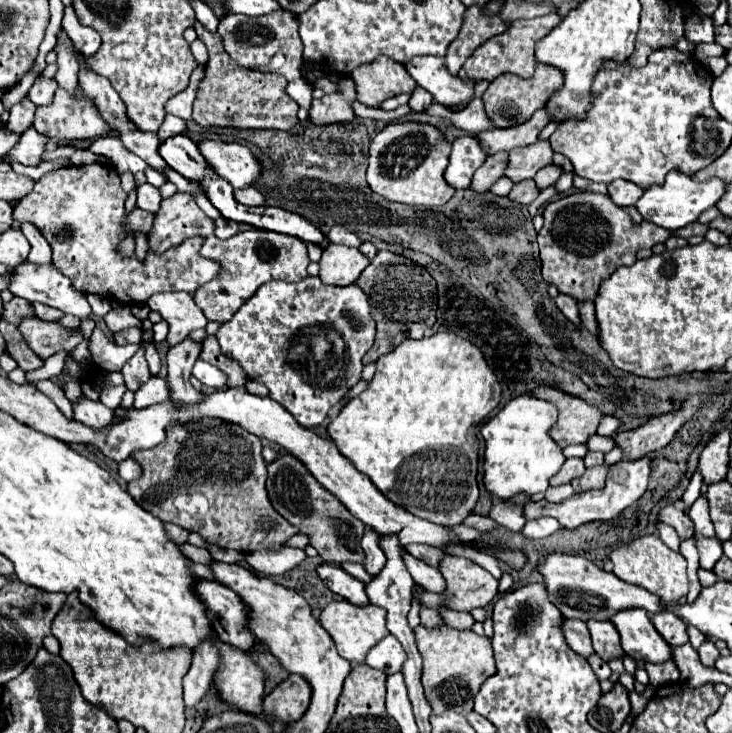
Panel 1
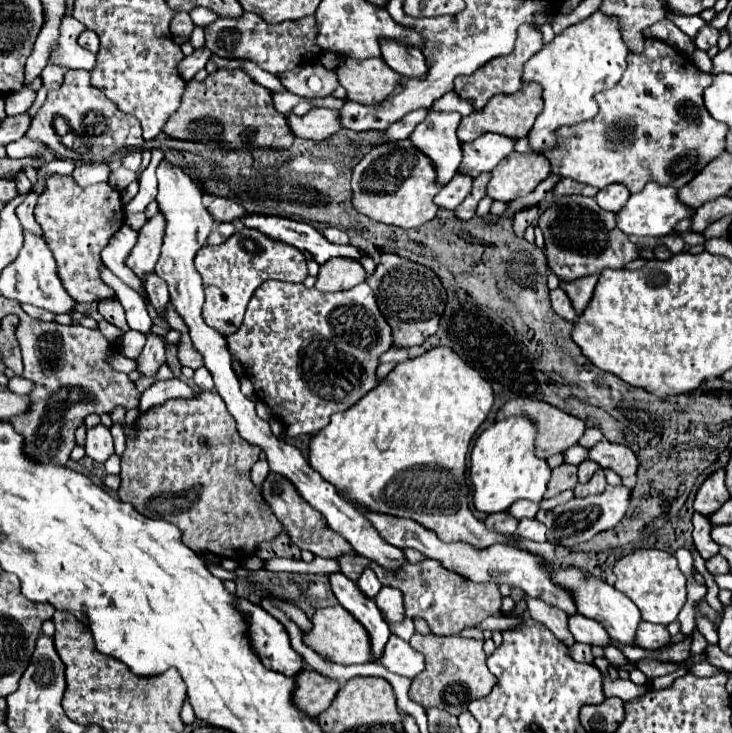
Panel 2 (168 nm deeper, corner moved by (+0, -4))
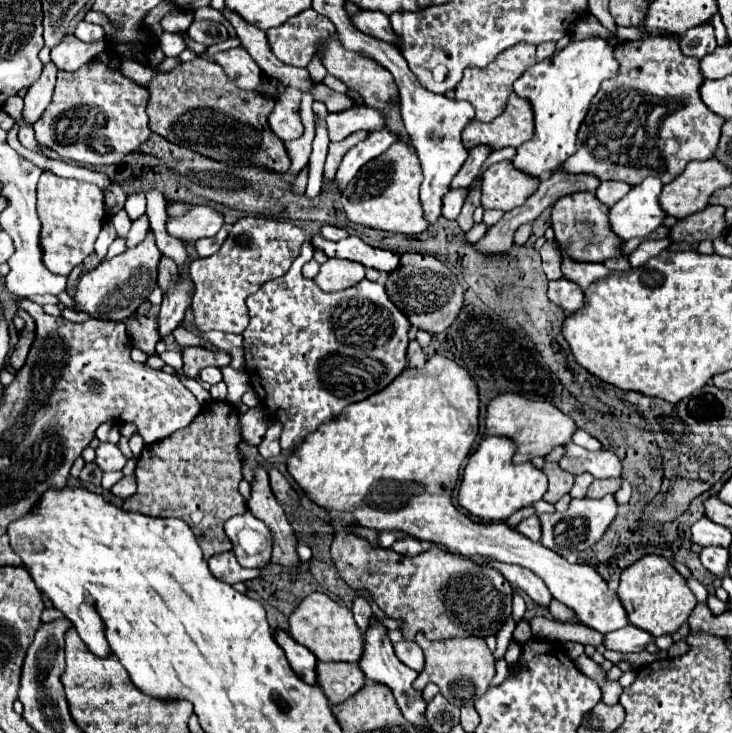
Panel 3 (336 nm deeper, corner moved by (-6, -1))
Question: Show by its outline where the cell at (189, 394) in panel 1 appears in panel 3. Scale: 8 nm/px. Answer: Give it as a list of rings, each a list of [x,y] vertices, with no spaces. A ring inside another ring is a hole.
[[[224,401],[206,405],[188,427],[144,447],[136,465],[138,491],[124,501],[122,509],[150,517],[178,517],[186,521],[198,539],[204,559],[230,551],[232,543],[228,543],[228,537],[224,535],[224,521],[248,509],[238,493],[238,483],[242,481],[238,443],[236,409]]]

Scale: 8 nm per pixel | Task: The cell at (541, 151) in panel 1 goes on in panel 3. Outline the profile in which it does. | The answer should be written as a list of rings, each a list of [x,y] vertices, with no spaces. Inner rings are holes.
[[[500,161],[490,165],[482,177],[482,209],[500,209],[512,211],[522,205],[532,191],[536,191],[538,179],[528,179],[528,175],[520,175],[510,161]]]

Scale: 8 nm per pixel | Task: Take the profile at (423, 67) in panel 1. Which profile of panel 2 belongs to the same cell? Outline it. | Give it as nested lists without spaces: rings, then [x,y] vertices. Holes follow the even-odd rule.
[[[386,42],[382,48],[382,58],[404,78],[426,78],[428,66],[420,50],[406,50],[398,42]]]

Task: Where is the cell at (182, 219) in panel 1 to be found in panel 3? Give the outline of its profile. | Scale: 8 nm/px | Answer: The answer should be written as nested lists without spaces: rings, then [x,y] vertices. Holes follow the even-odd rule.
[[[150,231],[140,245],[124,251],[118,257],[102,261],[96,269],[80,277],[74,295],[74,311],[84,311],[92,319],[104,321],[124,321],[132,317],[138,307],[148,299],[152,287],[156,287],[160,255],[162,253],[154,243],[154,233]]]

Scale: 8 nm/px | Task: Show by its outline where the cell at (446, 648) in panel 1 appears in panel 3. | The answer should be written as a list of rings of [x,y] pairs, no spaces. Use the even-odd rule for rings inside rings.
[[[416,635],[416,643],[424,651],[424,669],[418,673],[414,687],[418,691],[428,683],[436,683],[440,693],[454,705],[470,705],[474,699],[484,695],[494,677],[494,657],[486,647],[484,639],[448,639],[448,641],[428,641],[424,635]]]

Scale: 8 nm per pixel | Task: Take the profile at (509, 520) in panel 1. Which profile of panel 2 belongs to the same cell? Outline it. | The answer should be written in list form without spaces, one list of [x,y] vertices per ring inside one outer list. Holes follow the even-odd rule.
[[[518,500],[518,502],[514,502],[514,504],[508,508],[508,514],[514,516],[516,520],[522,520],[522,518],[534,518],[538,510],[540,510],[540,508],[538,508],[536,502]]]

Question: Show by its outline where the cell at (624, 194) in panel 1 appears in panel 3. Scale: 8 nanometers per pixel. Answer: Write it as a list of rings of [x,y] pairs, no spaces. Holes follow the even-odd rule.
[[[602,181],[600,187],[596,189],[596,197],[604,203],[604,205],[614,205],[620,197],[624,197],[630,191],[628,183],[622,181]]]

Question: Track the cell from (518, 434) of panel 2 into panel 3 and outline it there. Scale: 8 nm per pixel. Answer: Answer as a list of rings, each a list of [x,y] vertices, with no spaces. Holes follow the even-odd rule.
[[[484,437],[464,467],[462,483],[458,489],[458,505],[470,515],[492,523],[506,521],[514,511],[540,501],[548,487],[546,475],[540,469],[534,469],[530,463],[512,465],[512,455],[514,443],[510,439]]]

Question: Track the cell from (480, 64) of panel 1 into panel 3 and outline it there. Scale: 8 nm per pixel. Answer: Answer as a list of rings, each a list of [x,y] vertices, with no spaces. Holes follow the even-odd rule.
[[[518,43],[514,47],[508,47],[488,67],[484,67],[484,69],[466,69],[464,77],[456,85],[456,99],[464,99],[464,101],[472,103],[472,107],[476,111],[476,119],[488,123],[504,111],[506,99],[512,93],[512,83],[528,67],[532,67],[534,63],[536,63],[536,47],[532,47],[530,43]]]

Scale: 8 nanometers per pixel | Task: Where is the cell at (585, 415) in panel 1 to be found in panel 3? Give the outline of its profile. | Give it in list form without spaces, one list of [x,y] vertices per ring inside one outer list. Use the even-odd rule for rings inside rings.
[[[506,393],[492,399],[486,407],[486,435],[504,435],[506,439],[514,441],[516,453],[512,457],[512,463],[524,463],[534,457],[544,457],[556,445],[570,443],[574,431],[574,419],[544,401],[530,401],[520,395]]]

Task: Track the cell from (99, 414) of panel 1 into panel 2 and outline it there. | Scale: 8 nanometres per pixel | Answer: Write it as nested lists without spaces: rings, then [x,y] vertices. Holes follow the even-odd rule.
[[[102,422],[88,428],[86,432],[86,454],[96,462],[106,462],[106,458],[114,452],[114,442],[110,428]]]

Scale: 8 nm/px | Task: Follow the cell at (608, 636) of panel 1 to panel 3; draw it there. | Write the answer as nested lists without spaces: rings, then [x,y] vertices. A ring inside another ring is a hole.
[[[552,599],[550,601],[550,605],[546,607],[548,609],[548,613],[556,619],[556,621],[568,621],[568,623],[578,623],[578,619],[576,619],[576,613],[574,611],[568,611],[568,607],[564,607],[560,601],[556,601],[556,599]]]

